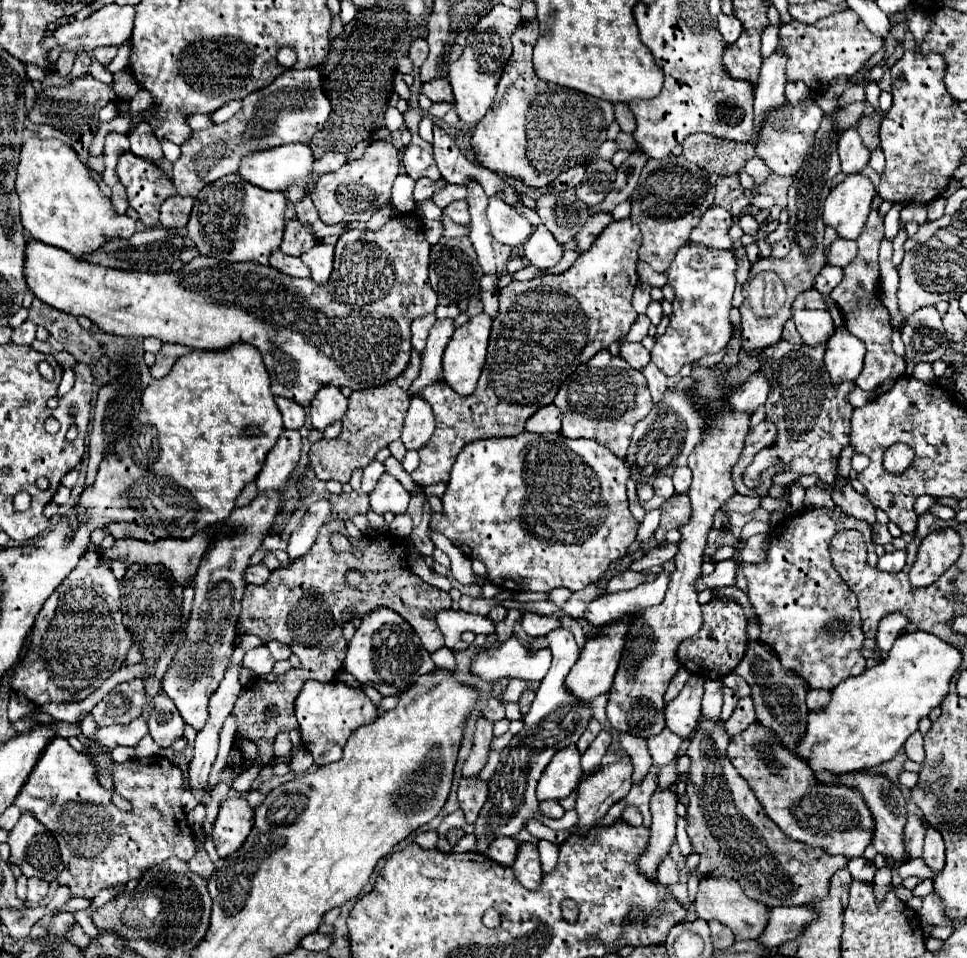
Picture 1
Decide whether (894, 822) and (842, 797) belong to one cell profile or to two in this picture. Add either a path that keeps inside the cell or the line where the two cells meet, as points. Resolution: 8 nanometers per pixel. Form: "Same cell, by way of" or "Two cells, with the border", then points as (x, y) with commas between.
Two cells, with the border (832, 785), (845, 786), (860, 792), (873, 818), (874, 831), (871, 843)

